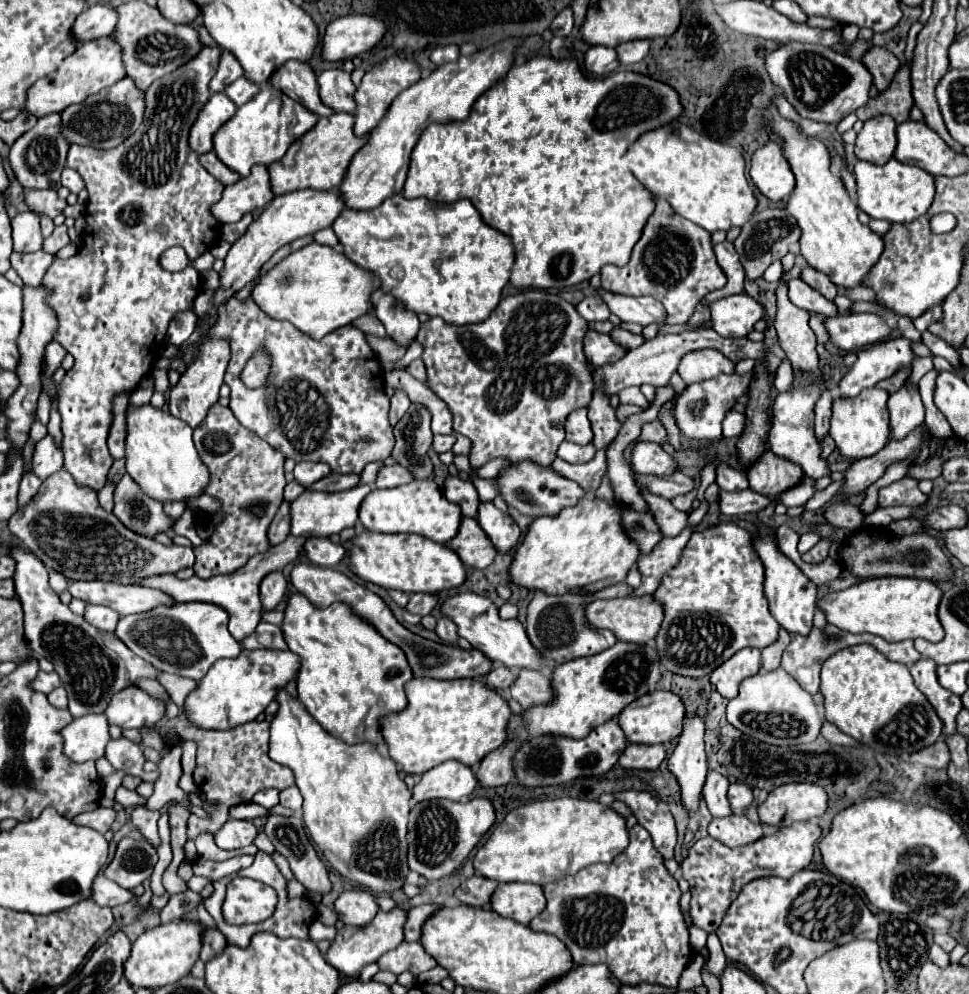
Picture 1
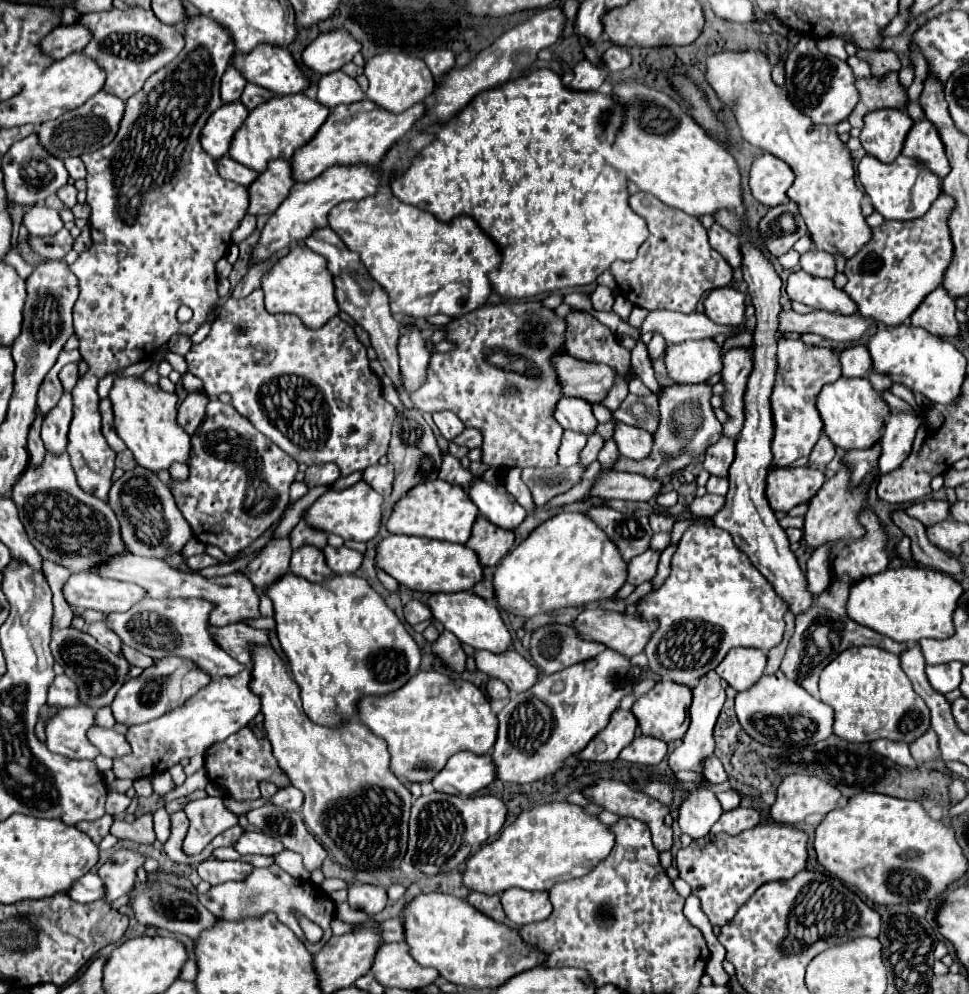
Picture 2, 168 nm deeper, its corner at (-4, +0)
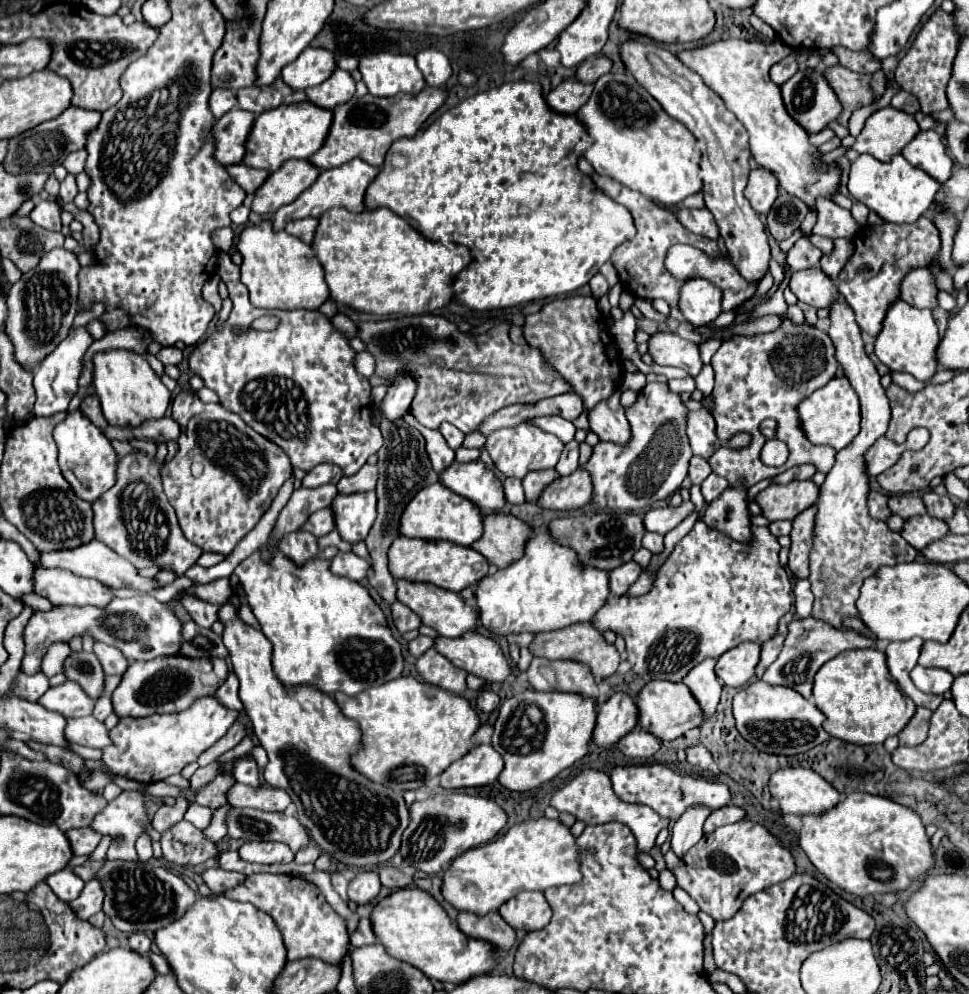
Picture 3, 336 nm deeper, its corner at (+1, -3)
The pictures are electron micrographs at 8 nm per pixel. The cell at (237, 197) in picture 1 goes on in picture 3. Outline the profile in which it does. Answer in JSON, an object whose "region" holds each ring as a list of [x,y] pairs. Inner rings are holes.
{"region":[[[308,160],[286,162],[280,170],[268,176],[260,190],[256,190],[250,210],[262,216],[272,216],[278,208],[294,202],[306,188],[310,188],[320,172],[322,170]]]}

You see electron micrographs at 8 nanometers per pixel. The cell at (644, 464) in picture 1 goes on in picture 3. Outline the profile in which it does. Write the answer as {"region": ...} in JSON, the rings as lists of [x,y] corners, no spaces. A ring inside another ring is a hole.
{"region":[[[616,388],[616,392],[610,398],[606,398],[604,402],[598,402],[588,412],[590,430],[598,434],[600,440],[628,442],[628,420],[620,404],[620,394],[622,394],[620,388]]]}

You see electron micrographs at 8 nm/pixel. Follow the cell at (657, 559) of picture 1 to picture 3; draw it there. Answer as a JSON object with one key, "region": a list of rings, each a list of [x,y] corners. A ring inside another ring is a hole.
{"region":[[[626,562],[624,566],[618,566],[616,570],[608,572],[610,578],[610,594],[612,596],[622,596],[626,594],[626,590],[636,582],[636,578],[640,576],[640,566],[636,562]]]}

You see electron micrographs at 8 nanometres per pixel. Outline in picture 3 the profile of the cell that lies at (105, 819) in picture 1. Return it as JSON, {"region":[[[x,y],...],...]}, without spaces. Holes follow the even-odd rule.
{"region":[[[78,828],[78,830],[68,830],[66,838],[72,846],[74,856],[88,856],[100,842],[96,834],[92,834],[92,828]]]}

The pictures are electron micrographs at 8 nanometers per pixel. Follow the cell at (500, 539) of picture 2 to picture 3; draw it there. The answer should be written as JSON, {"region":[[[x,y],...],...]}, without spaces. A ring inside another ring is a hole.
{"region":[[[488,512],[484,516],[484,534],[472,544],[490,564],[506,568],[524,554],[524,546],[532,536],[532,528],[520,518],[504,512]]]}

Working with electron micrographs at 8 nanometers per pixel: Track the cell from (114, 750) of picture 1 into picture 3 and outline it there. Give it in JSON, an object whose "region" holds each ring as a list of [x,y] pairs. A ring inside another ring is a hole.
{"region":[[[94,716],[68,718],[66,728],[64,728],[64,736],[68,742],[92,746],[92,748],[104,748],[110,744],[106,726],[102,722],[98,722]]]}

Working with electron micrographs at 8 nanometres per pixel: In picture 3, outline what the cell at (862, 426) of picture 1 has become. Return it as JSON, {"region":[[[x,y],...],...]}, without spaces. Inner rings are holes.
{"region":[[[836,376],[826,386],[822,386],[812,396],[808,396],[806,400],[800,402],[798,420],[800,420],[802,432],[806,434],[806,438],[812,444],[818,444],[818,440],[822,440],[822,444],[828,444],[834,450],[842,450],[860,432],[860,402],[858,402],[858,394],[850,386],[848,378],[844,378],[844,376],[838,378]]]}

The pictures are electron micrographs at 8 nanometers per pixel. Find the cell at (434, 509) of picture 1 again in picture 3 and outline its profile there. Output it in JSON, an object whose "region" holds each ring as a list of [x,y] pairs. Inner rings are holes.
{"region":[[[440,482],[420,490],[420,494],[412,498],[408,510],[404,510],[400,520],[400,532],[404,536],[424,540],[450,540],[460,546],[472,546],[482,536],[482,528],[482,510],[468,498],[454,494]]]}

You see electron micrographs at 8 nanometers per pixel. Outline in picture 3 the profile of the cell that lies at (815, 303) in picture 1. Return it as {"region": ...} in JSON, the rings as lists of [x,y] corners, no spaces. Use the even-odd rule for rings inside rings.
{"region":[[[820,268],[792,272],[788,284],[792,292],[798,296],[798,300],[814,308],[830,308],[830,304],[838,298],[838,288]]]}

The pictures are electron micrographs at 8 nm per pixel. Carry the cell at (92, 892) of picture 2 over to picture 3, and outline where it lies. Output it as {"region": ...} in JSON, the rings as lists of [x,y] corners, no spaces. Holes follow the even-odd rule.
{"region":[[[66,868],[64,870],[58,870],[58,872],[50,874],[50,876],[46,876],[44,882],[52,888],[52,892],[62,902],[70,902],[72,898],[78,898],[80,890],[84,888],[84,882],[72,870],[66,870]]]}

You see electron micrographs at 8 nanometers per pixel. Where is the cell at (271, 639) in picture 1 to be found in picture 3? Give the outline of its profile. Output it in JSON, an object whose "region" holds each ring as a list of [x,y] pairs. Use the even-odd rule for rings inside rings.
{"region":[[[186,622],[182,626],[182,642],[180,654],[188,658],[202,658],[202,656],[222,656],[226,658],[226,646],[218,634],[208,628],[196,626],[196,622]]]}

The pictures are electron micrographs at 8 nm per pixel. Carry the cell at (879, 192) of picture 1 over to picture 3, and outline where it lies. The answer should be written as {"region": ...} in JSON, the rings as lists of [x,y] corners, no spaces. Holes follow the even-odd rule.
{"region":[[[860,154],[850,168],[848,190],[852,198],[866,204],[886,222],[906,224],[906,222],[916,222],[916,218],[920,218],[932,206],[936,192],[940,190],[940,182],[936,182],[924,170],[910,166],[900,154],[894,156],[888,164],[876,160],[870,154]]]}

